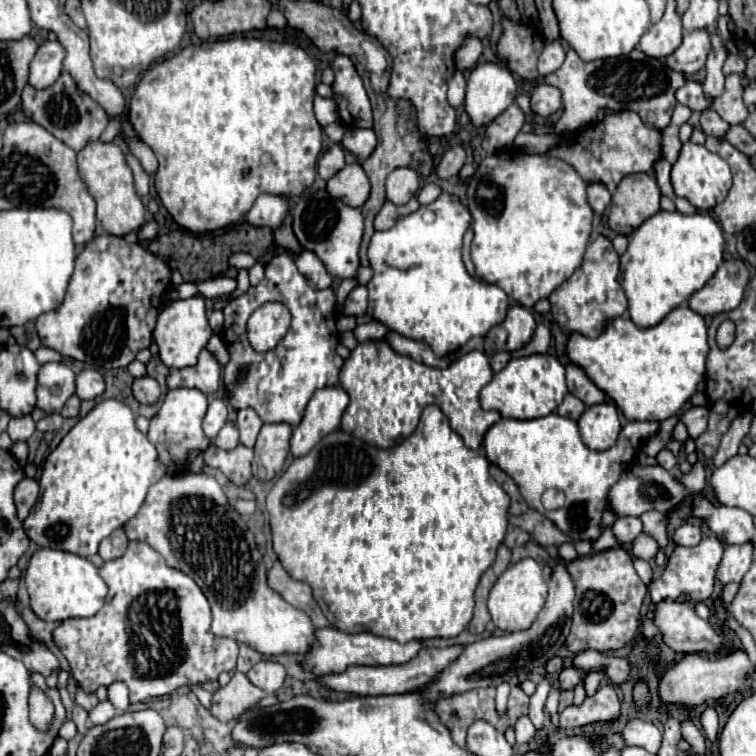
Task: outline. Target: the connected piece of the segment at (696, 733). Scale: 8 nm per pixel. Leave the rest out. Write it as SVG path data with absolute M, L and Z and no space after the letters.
M691 718L681 722L681 734L693 746L695 754L703 754L705 752L705 736L701 734L701 730L697 728L697 724Z

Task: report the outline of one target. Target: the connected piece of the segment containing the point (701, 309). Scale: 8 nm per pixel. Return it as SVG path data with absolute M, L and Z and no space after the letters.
M725 260L713 278L689 298L691 310L703 316L715 316L739 306L745 286L749 282L749 270L743 260Z

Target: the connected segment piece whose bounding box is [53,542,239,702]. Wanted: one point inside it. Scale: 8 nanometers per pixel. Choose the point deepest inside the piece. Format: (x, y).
(154, 633)

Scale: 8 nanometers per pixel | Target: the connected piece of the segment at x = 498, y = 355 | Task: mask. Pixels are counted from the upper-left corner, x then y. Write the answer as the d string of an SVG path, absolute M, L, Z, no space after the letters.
M495 352L491 356L491 368L493 368L493 372L503 370L503 366L507 366L509 360L511 360L511 354L509 352Z

